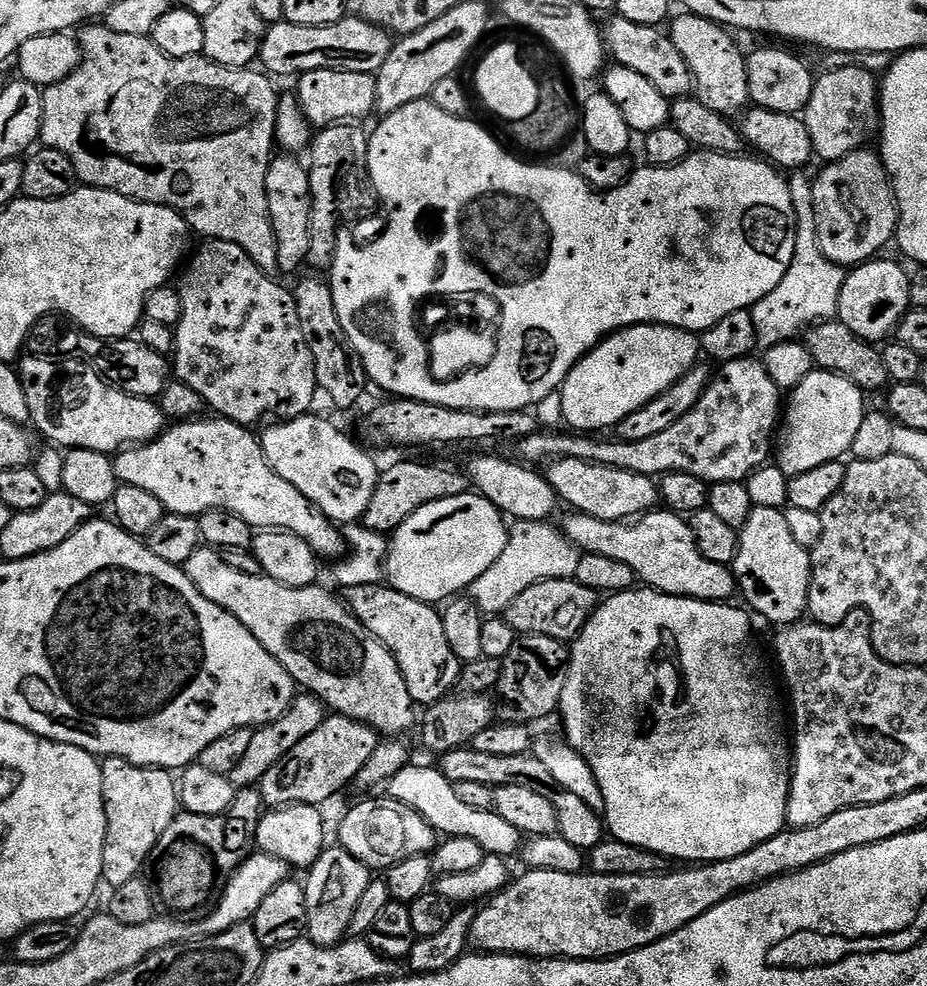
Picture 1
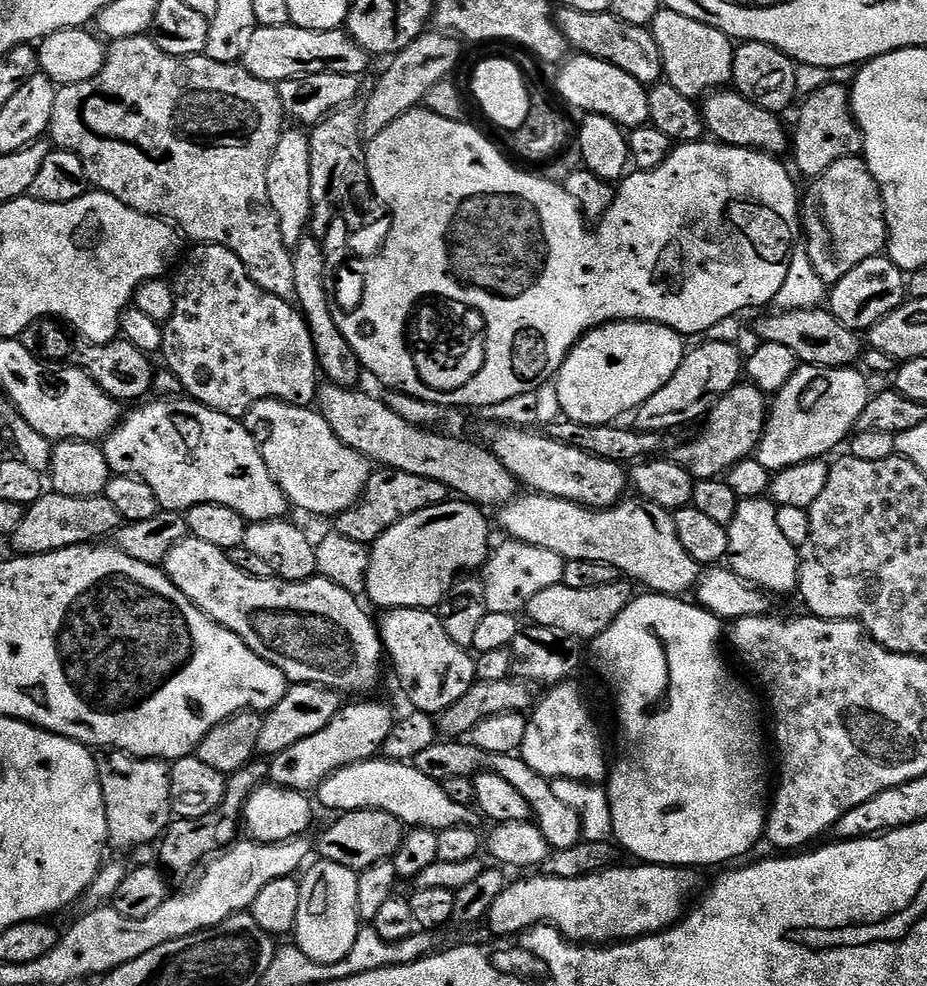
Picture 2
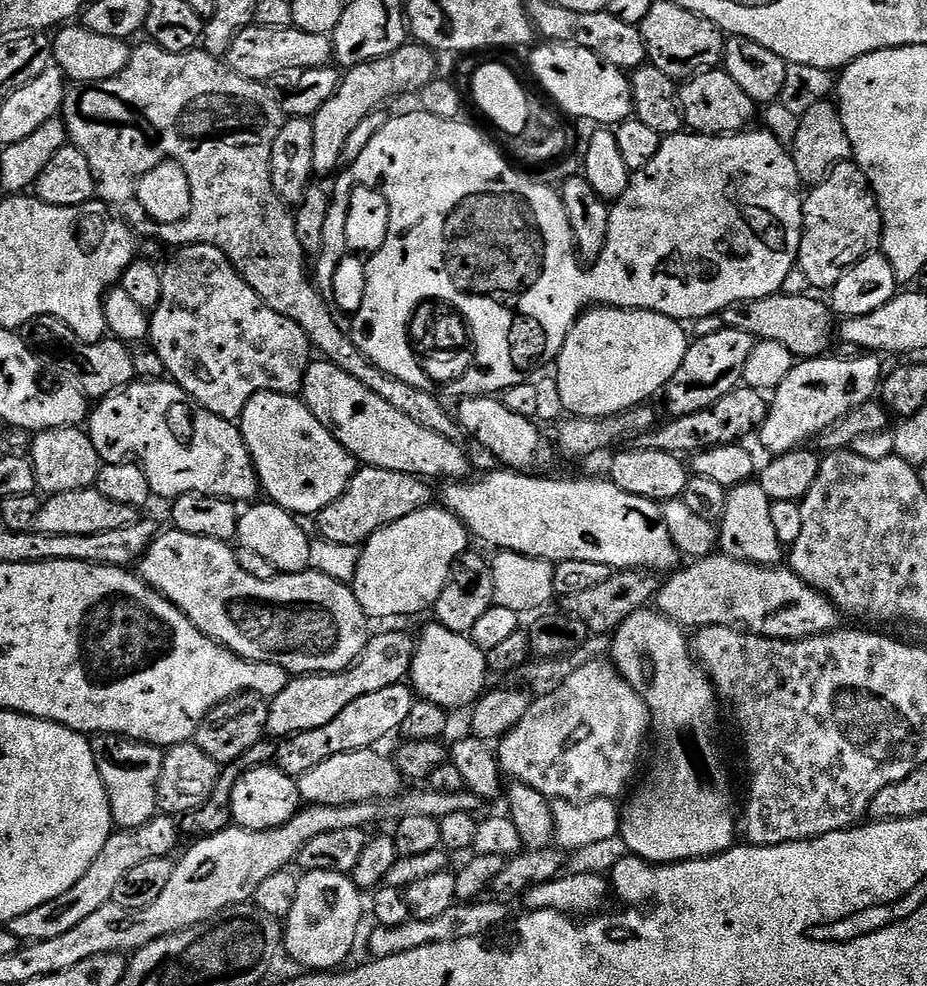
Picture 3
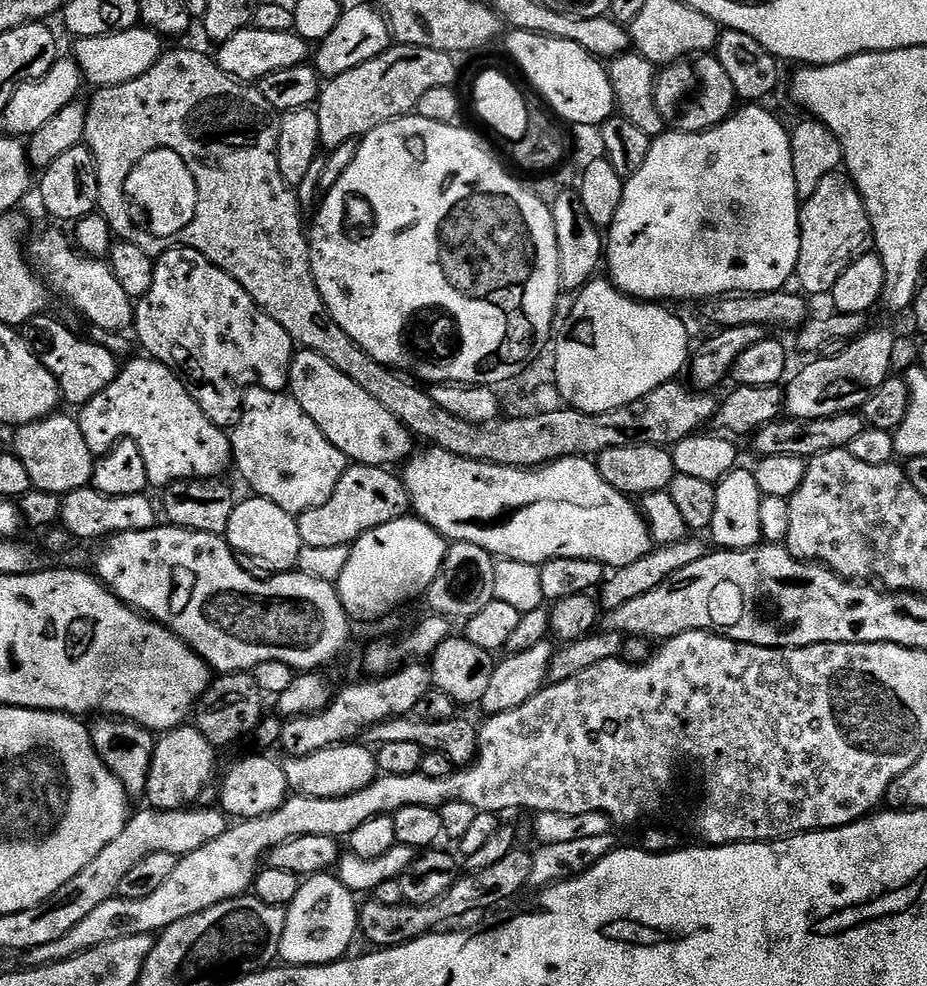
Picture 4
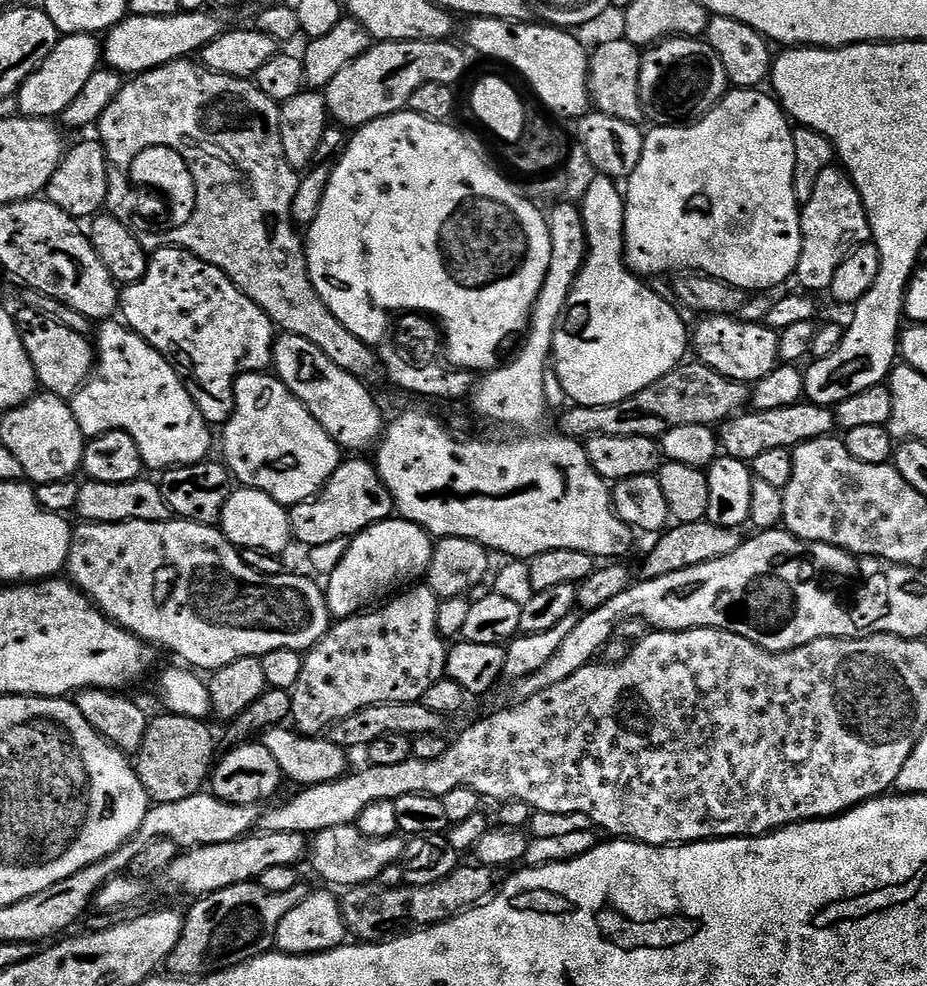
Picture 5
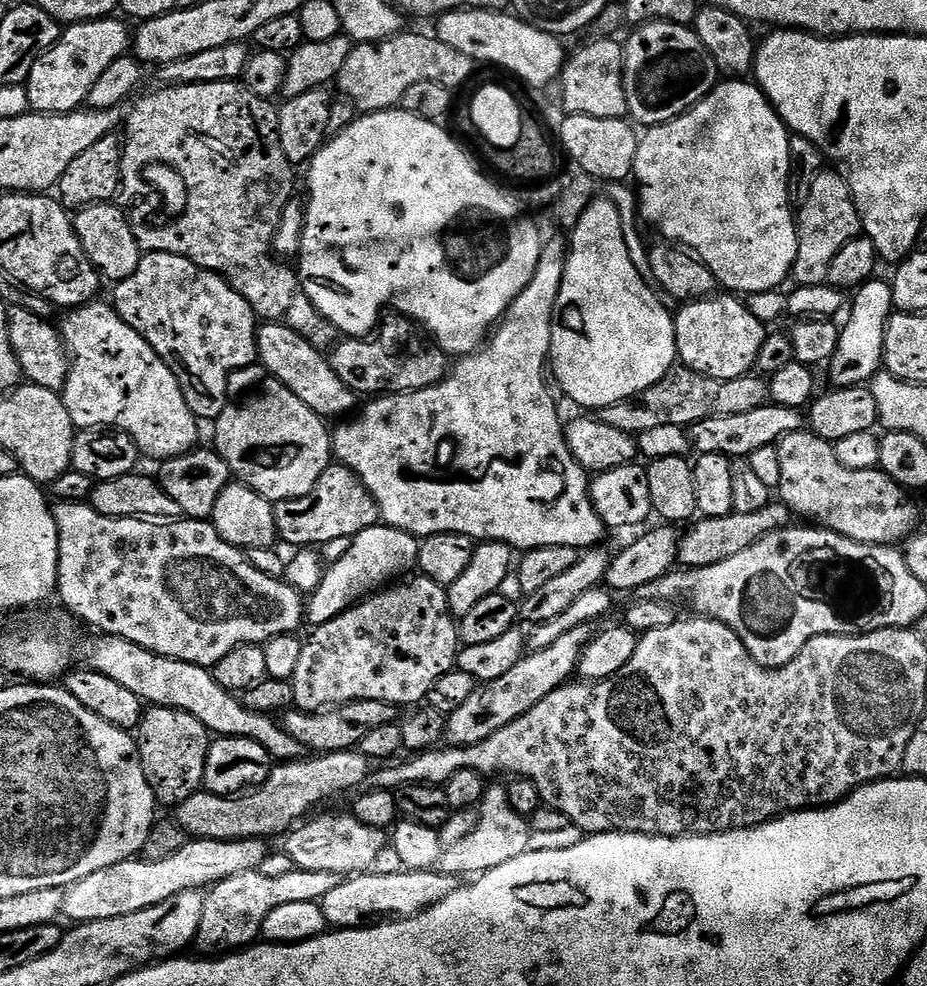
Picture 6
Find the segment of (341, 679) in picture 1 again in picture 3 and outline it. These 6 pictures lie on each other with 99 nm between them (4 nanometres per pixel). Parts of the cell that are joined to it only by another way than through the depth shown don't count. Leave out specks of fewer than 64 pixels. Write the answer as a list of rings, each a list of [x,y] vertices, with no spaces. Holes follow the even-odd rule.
[[[175,530],[161,531],[153,540],[152,544],[138,561],[138,575],[145,584],[149,584],[155,592],[165,596],[174,606],[190,618],[190,622],[199,632],[210,637],[221,648],[229,648],[236,656],[241,656],[246,662],[253,664],[276,664],[280,668],[286,669],[290,674],[296,676],[306,676],[309,672],[341,672],[346,670],[351,664],[356,663],[364,647],[368,644],[370,635],[370,617],[364,613],[362,606],[358,606],[356,596],[347,583],[335,581],[334,578],[327,577],[326,574],[309,570],[306,572],[290,572],[287,574],[273,575],[273,580],[259,580],[256,576],[251,576],[242,565],[236,561],[236,556],[231,552],[229,545],[222,540],[214,538],[198,538],[194,534],[177,532]]]

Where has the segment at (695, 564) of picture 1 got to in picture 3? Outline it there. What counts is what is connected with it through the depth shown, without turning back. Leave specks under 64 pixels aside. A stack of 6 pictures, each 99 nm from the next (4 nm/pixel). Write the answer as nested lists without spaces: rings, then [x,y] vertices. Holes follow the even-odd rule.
[[[499,471],[488,472],[481,480],[448,482],[443,485],[443,507],[453,512],[475,539],[477,536],[493,544],[493,549],[521,552],[553,562],[602,562],[613,570],[647,570],[653,574],[671,573],[681,563],[681,554],[674,546],[670,532],[666,530],[664,509],[657,501],[626,494],[607,478],[547,480],[549,477],[544,474]]]

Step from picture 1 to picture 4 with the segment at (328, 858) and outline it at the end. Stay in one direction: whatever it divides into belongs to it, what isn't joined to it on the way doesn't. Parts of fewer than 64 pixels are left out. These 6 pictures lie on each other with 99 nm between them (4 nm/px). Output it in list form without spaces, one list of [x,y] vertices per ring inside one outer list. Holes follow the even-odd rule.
[[[335,875],[307,877],[286,911],[286,930],[282,934],[279,955],[285,965],[335,964],[349,955],[348,947],[358,936],[358,900]]]

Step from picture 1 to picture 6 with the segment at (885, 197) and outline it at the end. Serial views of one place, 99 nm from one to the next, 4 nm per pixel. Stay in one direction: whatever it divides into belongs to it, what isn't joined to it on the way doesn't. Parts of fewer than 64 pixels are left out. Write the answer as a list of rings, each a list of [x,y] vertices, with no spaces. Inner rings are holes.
[[[822,170],[807,187],[810,198],[806,198],[806,206],[802,206],[796,216],[798,254],[791,275],[791,279],[802,288],[827,284],[830,262],[834,262],[838,250],[857,239],[862,232],[852,191],[839,172]]]

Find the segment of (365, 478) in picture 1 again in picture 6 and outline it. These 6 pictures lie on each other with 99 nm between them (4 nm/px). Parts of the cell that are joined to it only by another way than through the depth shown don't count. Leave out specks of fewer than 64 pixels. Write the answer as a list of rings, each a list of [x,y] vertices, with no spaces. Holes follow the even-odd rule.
[[[255,367],[246,368],[243,372],[235,372],[228,379],[228,395],[230,397],[227,406],[224,407],[224,412],[219,420],[215,421],[216,428],[216,445],[215,451],[220,455],[225,462],[228,463],[228,471],[239,483],[252,488],[260,496],[265,496],[268,500],[279,502],[281,500],[297,500],[306,494],[310,494],[310,490],[314,490],[314,486],[318,482],[318,478],[322,478],[322,474],[328,468],[329,464],[333,463],[334,457],[332,454],[332,432],[325,419],[317,415],[309,406],[300,401],[284,384],[273,378],[263,378],[264,380],[256,380]]]

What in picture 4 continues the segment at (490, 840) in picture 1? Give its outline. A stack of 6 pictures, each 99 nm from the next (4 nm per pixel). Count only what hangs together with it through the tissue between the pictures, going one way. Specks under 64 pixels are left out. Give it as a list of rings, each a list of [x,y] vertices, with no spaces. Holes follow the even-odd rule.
[[[336,744],[333,748],[318,750],[314,754],[288,756],[283,761],[283,766],[289,789],[298,796],[338,798],[370,786],[370,782],[374,782],[378,775],[376,758],[371,747],[361,744]]]

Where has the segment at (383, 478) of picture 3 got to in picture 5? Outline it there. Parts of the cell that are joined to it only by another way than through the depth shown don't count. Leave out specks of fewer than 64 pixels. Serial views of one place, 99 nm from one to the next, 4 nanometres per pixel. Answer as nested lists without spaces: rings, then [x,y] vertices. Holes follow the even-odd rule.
[[[345,459],[317,495],[291,505],[292,534],[297,545],[305,544],[304,548],[309,550],[359,536],[370,526],[389,519],[393,512],[392,495],[375,467],[369,461],[367,464],[364,460]]]

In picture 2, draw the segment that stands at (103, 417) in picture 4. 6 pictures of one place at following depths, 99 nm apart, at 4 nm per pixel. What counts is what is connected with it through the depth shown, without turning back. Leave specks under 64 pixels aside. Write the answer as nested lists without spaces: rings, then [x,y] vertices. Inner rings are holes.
[[[191,398],[183,399],[156,400],[153,404],[144,402],[133,407],[136,409],[129,416],[127,413],[102,441],[108,469],[118,476],[136,476],[144,480],[146,486],[154,490],[154,498],[158,498],[161,509],[170,512],[187,513],[199,504],[217,504],[230,506],[230,510],[242,514],[249,522],[287,517],[288,495],[270,474],[252,432],[235,416],[222,414]]]

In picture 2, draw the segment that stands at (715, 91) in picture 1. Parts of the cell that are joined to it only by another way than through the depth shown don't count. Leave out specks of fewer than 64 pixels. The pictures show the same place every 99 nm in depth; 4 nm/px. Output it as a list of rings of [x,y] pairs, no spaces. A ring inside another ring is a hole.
[[[661,7],[659,14],[652,20],[650,31],[654,42],[658,42],[664,67],[663,79],[674,86],[678,94],[686,94],[686,98],[696,100],[732,84],[736,49],[732,37],[722,30]]]

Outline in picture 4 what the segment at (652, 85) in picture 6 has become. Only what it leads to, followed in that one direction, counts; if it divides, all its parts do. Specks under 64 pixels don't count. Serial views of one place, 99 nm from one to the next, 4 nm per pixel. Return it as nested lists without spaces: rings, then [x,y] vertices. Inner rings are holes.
[[[697,54],[665,64],[656,78],[654,100],[665,125],[677,132],[704,132],[716,128],[732,115],[738,104],[734,82],[722,70],[722,62],[712,54]]]

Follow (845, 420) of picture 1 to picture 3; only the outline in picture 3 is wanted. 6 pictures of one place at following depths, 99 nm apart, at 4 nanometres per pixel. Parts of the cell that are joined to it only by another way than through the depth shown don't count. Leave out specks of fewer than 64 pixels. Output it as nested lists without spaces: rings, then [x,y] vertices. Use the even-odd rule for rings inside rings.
[[[876,354],[853,356],[856,356],[853,360],[812,358],[807,362],[793,363],[790,374],[786,374],[786,382],[782,382],[782,386],[778,386],[771,397],[768,416],[758,429],[760,444],[768,454],[781,456],[796,451],[807,445],[810,438],[819,436],[850,414],[850,410],[877,395],[882,379],[881,357]]]

